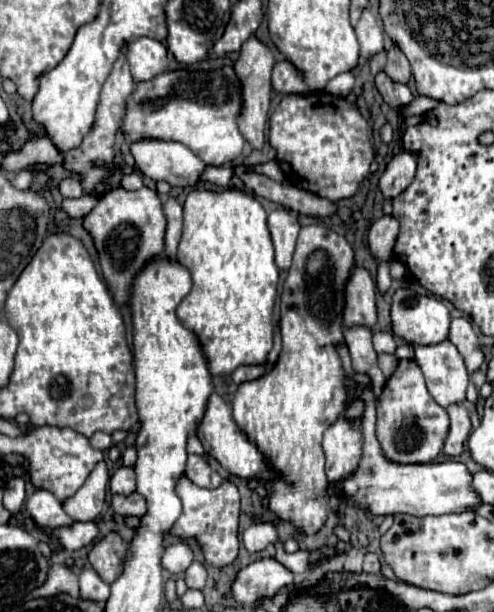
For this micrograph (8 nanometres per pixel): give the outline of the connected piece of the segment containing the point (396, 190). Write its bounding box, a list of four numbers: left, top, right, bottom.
[380,150,416,198]

